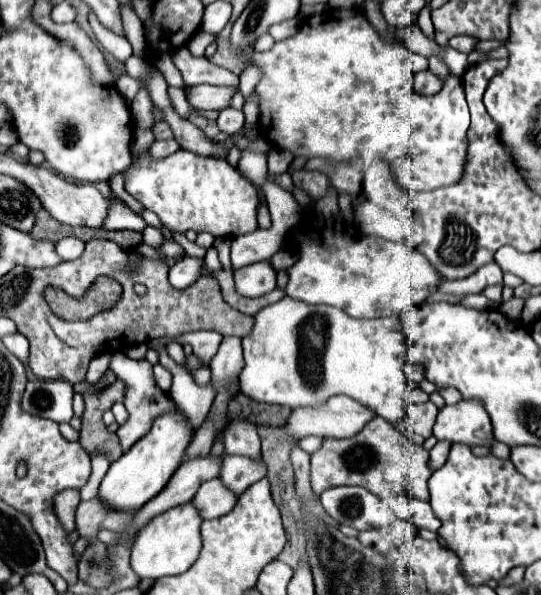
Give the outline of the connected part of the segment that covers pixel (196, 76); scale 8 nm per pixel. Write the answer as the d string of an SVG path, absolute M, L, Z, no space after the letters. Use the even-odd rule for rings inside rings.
M186 46L178 48L172 54L172 60L176 68L181 72L186 86L198 84L211 84L216 86L227 86L228 70L219 68L206 58L206 56L192 56Z

